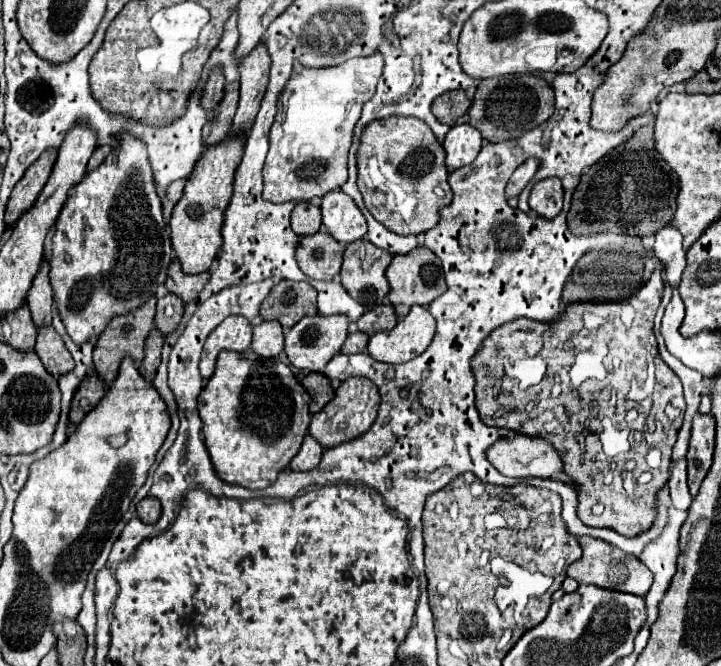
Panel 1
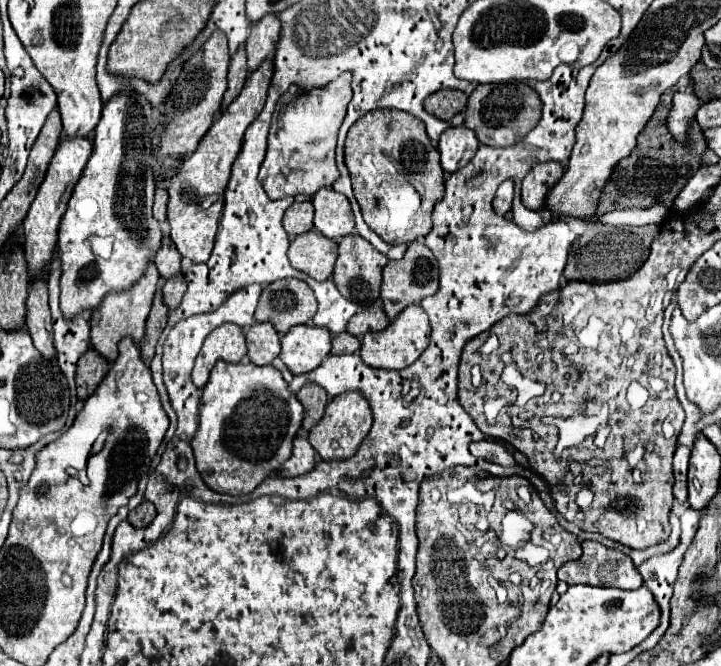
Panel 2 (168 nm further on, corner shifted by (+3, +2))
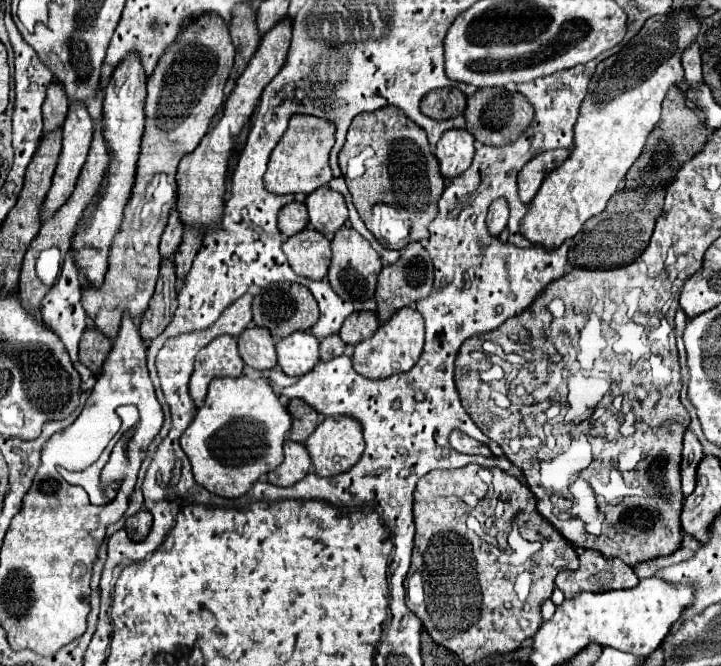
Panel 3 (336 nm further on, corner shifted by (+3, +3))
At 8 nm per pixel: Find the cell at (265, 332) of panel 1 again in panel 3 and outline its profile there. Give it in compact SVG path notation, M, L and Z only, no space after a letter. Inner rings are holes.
M251 326L239 336L239 356L243 362L257 370L271 370L277 364L275 342L269 330Z

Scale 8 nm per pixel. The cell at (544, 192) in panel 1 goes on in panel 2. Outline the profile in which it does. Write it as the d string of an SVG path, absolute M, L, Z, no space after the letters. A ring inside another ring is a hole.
M549 161L549 163L541 163L535 165L527 177L523 179L521 185L521 197L523 197L523 205L527 209L539 211L545 207L545 199L547 193L555 187L555 183L563 177L563 167L561 163Z

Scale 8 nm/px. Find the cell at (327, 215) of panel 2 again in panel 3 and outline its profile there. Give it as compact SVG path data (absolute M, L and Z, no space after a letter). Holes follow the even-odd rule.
M321 186L305 198L305 206L309 210L311 226L333 240L335 232L347 222L347 206L339 192L329 186Z

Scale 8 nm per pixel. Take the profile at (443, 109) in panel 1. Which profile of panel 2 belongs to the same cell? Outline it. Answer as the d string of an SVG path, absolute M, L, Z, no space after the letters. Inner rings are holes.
M451 89L437 91L425 99L425 111L445 121L451 121L451 117L455 113L461 113L465 105L467 105L467 95L463 91L451 91Z

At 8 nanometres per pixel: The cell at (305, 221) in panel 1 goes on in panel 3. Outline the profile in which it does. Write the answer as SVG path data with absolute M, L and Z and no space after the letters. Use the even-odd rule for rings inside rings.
M291 202L291 204L283 206L277 216L277 226L283 236L293 236L293 234L301 232L307 226L307 222L309 222L307 208L301 202Z

